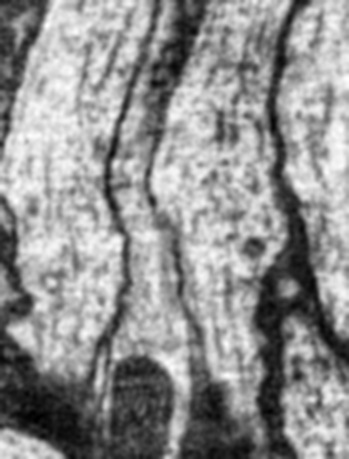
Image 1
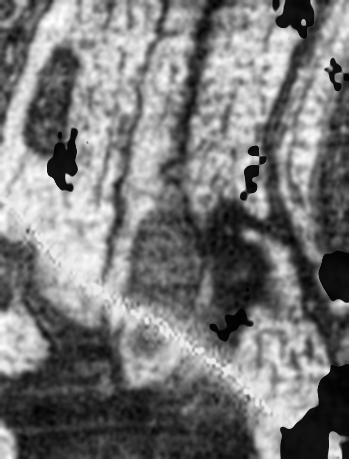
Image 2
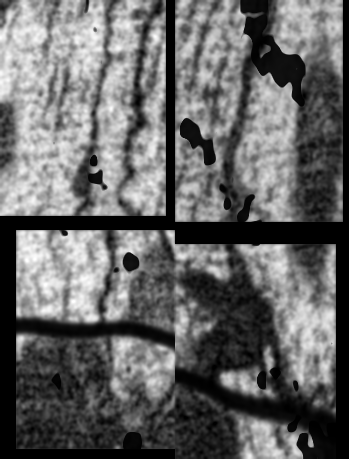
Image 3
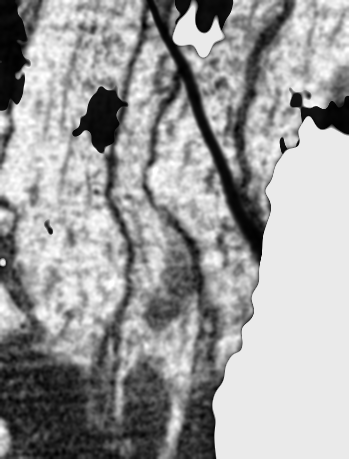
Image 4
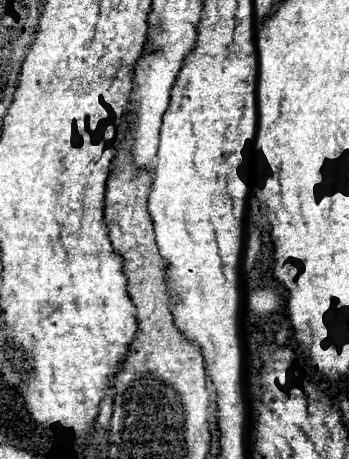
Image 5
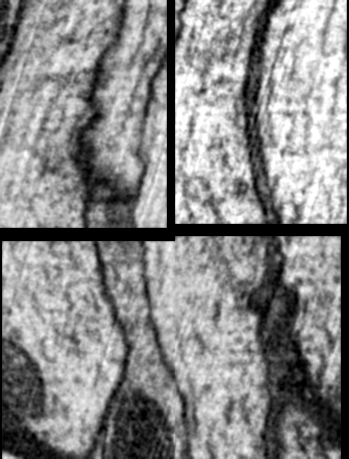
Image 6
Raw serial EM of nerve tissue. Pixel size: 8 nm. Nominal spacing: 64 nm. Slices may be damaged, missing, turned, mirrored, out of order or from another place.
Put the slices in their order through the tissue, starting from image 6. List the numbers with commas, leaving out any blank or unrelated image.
6, 5, 1, 4, 3, 2

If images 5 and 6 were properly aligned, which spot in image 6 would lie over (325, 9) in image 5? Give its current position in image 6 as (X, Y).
(325, 3)

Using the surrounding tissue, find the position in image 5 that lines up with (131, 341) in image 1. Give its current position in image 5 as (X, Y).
(140, 358)

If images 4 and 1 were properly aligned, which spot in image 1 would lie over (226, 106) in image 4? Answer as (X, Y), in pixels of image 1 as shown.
(260, 84)

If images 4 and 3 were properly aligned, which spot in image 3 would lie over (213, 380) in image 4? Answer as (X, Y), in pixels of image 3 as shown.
(178, 409)

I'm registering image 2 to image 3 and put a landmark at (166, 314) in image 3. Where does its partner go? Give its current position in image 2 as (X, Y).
(177, 289)

